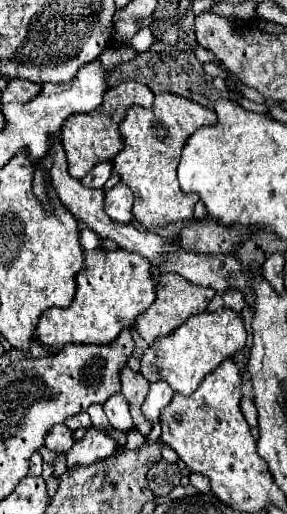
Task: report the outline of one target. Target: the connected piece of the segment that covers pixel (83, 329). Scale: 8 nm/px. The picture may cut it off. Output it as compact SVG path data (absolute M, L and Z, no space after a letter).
M102 248L86 252L86 268L78 274L76 278L78 288L74 302L68 308L48 308L42 312L38 328L36 328L36 338L38 342L50 352L56 354L60 352L66 344L76 342L76 344L108 344L118 338L118 334L134 324L136 316L146 312L150 304L156 298L156 286L150 274L150 262L144 256L138 256L136 252L126 252L124 249L116 249L114 252L106 252Z

